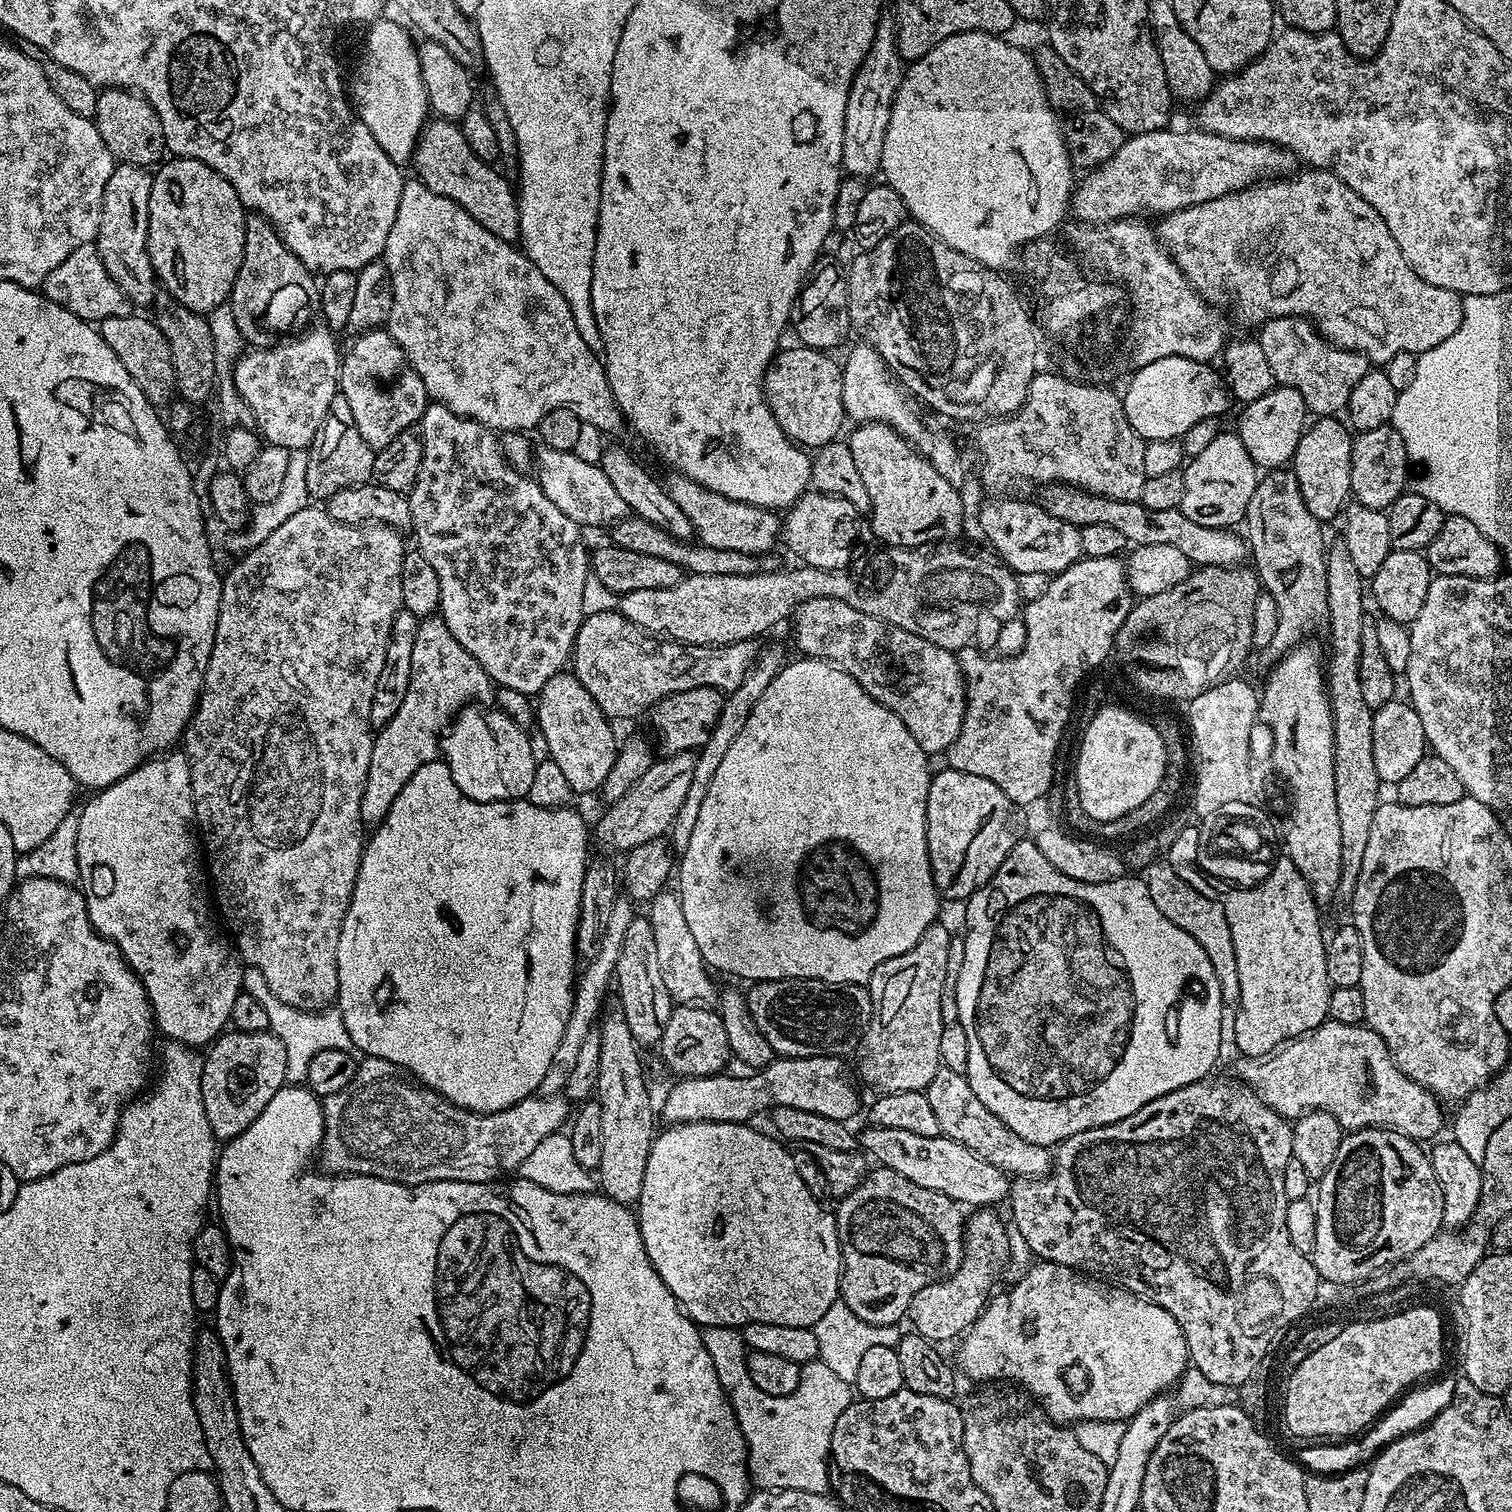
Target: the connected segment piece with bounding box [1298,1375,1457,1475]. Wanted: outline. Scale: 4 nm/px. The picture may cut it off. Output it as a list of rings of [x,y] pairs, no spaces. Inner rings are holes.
[[[1443,1376],[1436,1378],[1441,1378],[1440,1380],[1433,1379],[1409,1389],[1398,1403],[1394,1404],[1375,1425],[1369,1427],[1358,1439],[1345,1442],[1322,1442],[1319,1443],[1322,1444],[1320,1446],[1308,1446],[1302,1449],[1300,1456],[1298,1455],[1300,1466],[1315,1475],[1336,1475],[1369,1463],[1376,1453],[1390,1441],[1404,1437],[1430,1423],[1446,1407],[1453,1397],[1457,1379],[1454,1376]]]

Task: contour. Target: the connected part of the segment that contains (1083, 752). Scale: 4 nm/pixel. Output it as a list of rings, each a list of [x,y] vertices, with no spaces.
[[[1103,706],[1083,725],[1084,737],[1076,752],[1074,771],[1079,801],[1087,814],[1100,824],[1119,820],[1142,806],[1158,790],[1158,782],[1162,782],[1165,770],[1170,767],[1170,753],[1151,719],[1143,720],[1128,708],[1110,707]]]

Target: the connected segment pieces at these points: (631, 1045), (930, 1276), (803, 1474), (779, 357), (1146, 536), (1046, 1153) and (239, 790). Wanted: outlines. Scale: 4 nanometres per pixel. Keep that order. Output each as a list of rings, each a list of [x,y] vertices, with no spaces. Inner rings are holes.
[[[618,1006],[605,1007],[598,1021],[600,1033],[600,1061],[598,1082],[594,1093],[595,1103],[602,1110],[602,1162],[598,1169],[598,1188],[614,1202],[635,1205],[642,1194],[642,1178],[646,1178],[646,1158],[650,1158],[650,1146],[654,1135],[652,1128],[652,1096],[644,1081],[644,1070],[640,1066],[638,1045],[630,1026],[626,1026],[626,1014]]]
[[[879,1166],[842,1199],[834,1208],[840,1243],[839,1299],[864,1322],[899,1325],[918,1290],[958,1270],[964,1257],[965,1213],[946,1194],[926,1190]]]
[[[819,1358],[800,1369],[798,1390],[785,1396],[771,1396],[749,1387],[743,1379],[728,1380],[726,1391],[738,1418],[744,1440],[748,1443],[748,1475],[760,1490],[806,1490],[810,1494],[825,1494],[830,1476],[832,1435],[842,1410],[854,1399],[853,1385],[848,1384]]]
[[[785,347],[777,351],[772,359],[772,365],[764,375],[764,397],[782,430],[789,440],[803,446],[808,450],[815,450],[837,439],[841,435],[840,427],[846,423],[844,403],[842,402],[842,368],[839,363],[831,360],[827,351],[818,348]]]
[[[1049,484],[1043,492],[1042,506],[1054,518],[1062,518],[1077,526],[1094,522],[1114,526],[1114,530],[1119,530],[1124,541],[1132,546],[1178,546],[1178,550],[1182,550],[1182,554],[1186,554],[1196,566],[1213,564],[1234,568],[1243,565],[1250,556],[1248,541],[1241,533],[1239,536],[1232,528],[1198,526],[1198,522],[1190,522],[1179,508],[1150,510],[1135,500],[1111,500],[1083,488],[1074,488],[1071,484]]]
[[[941,1066],[926,1089],[926,1095],[934,1115],[938,1117],[941,1133],[978,1154],[978,1158],[990,1162],[990,1166],[998,1166],[1012,1178],[1035,1178],[1051,1172],[1053,1153],[1045,1145],[1018,1138],[1010,1126],[990,1114],[990,1110],[982,1106],[978,1094],[974,1094],[965,1073]]]
[[[309,506],[293,514],[279,526],[274,534],[262,542],[258,547],[252,548],[239,557],[237,564],[229,570],[228,576],[223,577],[220,585],[220,605],[218,606],[218,622],[214,630],[214,646],[210,650],[210,662],[206,666],[204,675],[204,687],[200,689],[200,700],[196,703],[196,711],[192,714],[192,721],[188,723],[182,737],[182,748],[188,757],[190,766],[190,782],[192,783],[192,803],[194,805],[194,820],[198,825],[199,835],[202,837],[202,848],[206,853],[206,864],[210,869],[210,888],[214,893],[214,904],[224,915],[230,931],[236,935],[234,948],[242,957],[245,965],[257,968],[266,978],[266,986],[274,994],[274,998],[282,998],[282,1002],[289,1004],[291,1008],[305,1010],[323,1010],[336,1000],[338,990],[338,938],[342,930],[344,912],[352,901],[354,882],[360,865],[360,855],[364,853],[366,843],[366,828],[360,823],[360,807],[362,806],[362,790],[366,786],[366,778],[370,770],[370,750],[374,739],[374,725],[370,718],[370,706],[374,698],[374,690],[378,686],[378,674],[382,674],[382,666],[386,666],[386,646],[390,642],[390,630],[394,626],[394,618],[403,609],[402,602],[402,562],[406,545],[399,531],[387,528],[385,524],[343,524],[334,518],[330,518],[327,507]]]

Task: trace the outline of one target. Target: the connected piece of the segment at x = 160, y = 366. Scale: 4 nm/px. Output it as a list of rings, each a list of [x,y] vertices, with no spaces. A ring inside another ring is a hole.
[[[139,314],[111,316],[99,321],[98,331],[106,346],[110,346],[114,354],[118,354],[118,362],[126,366],[130,378],[138,382],[142,394],[146,394],[153,406],[161,406],[160,404],[164,403],[167,405],[173,399],[171,396],[176,392],[174,358],[170,358],[170,342],[166,342],[162,330],[158,330],[155,319],[148,317],[147,320]]]

